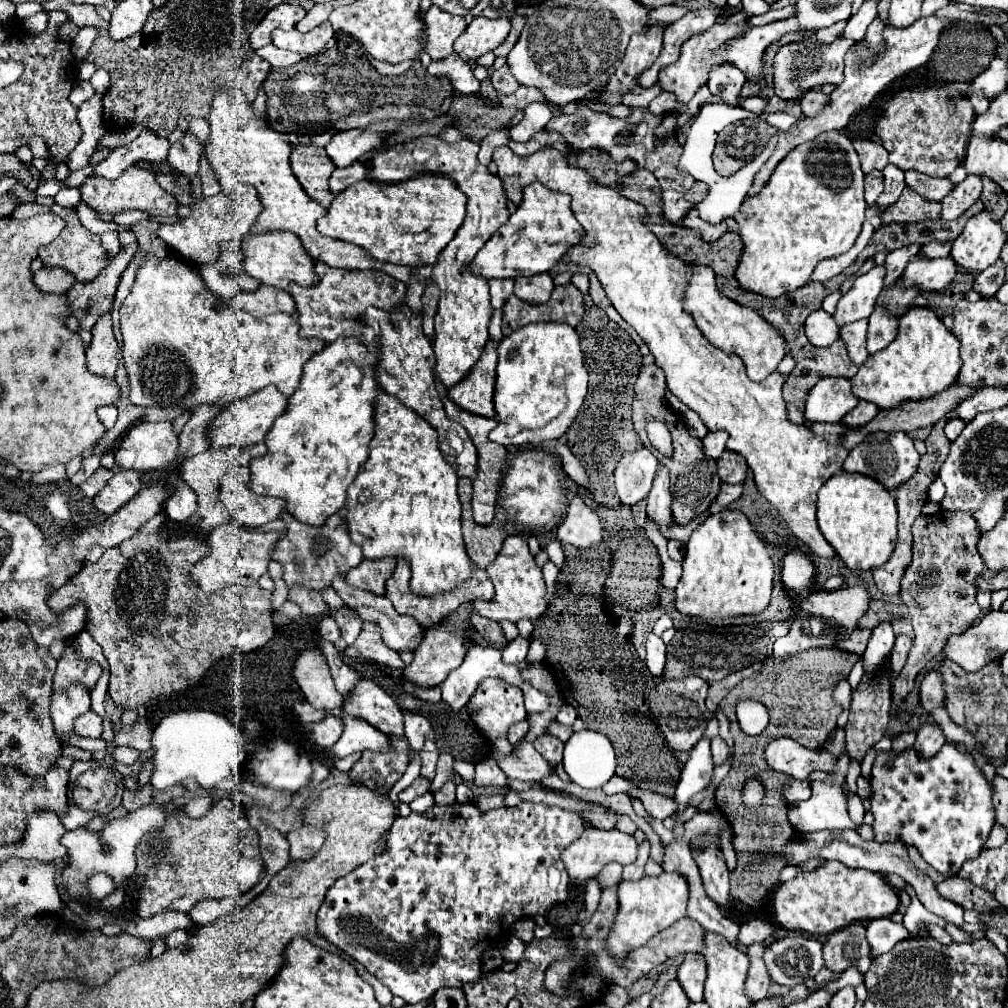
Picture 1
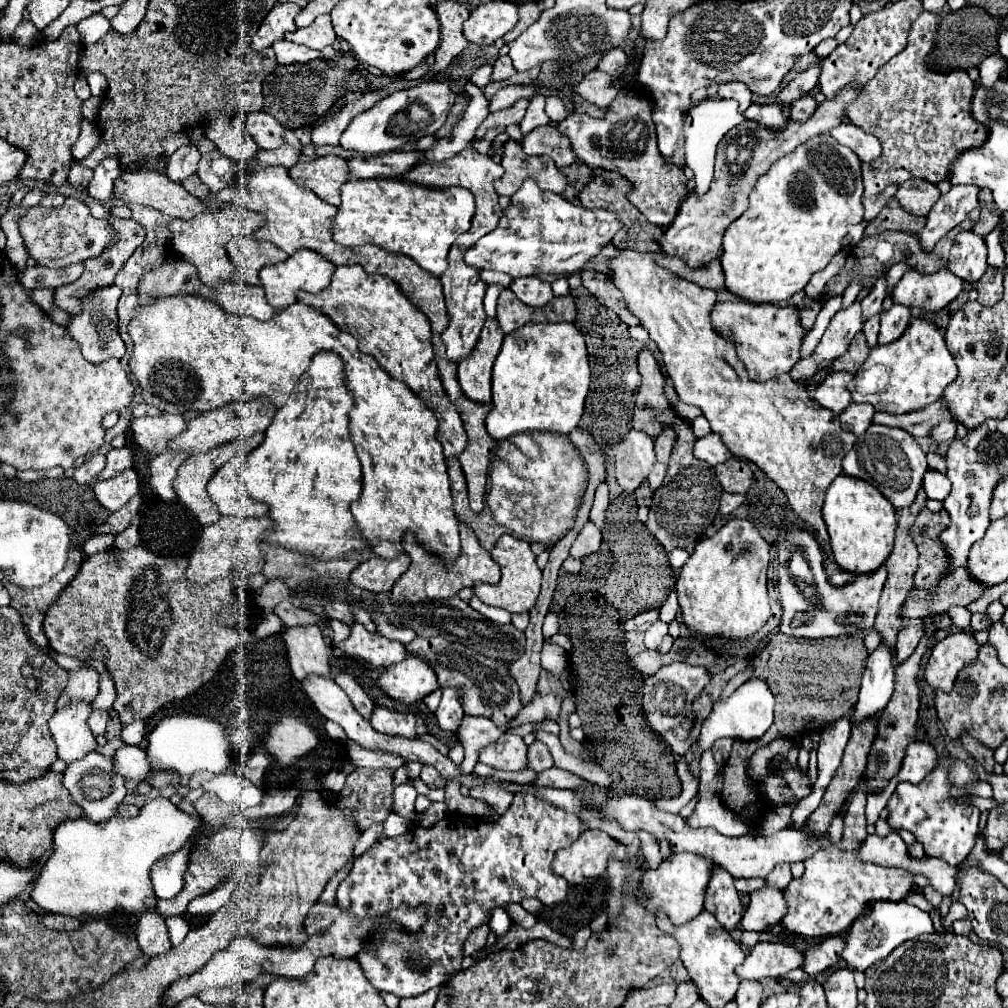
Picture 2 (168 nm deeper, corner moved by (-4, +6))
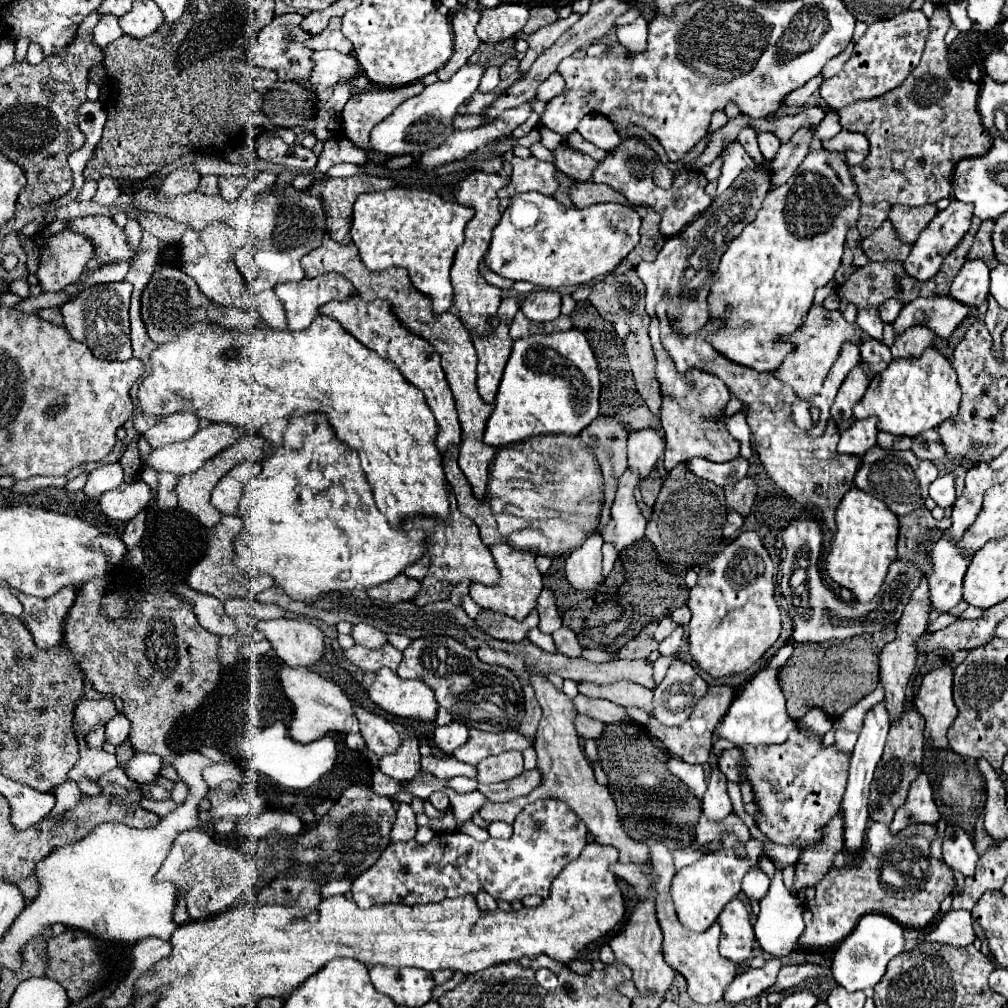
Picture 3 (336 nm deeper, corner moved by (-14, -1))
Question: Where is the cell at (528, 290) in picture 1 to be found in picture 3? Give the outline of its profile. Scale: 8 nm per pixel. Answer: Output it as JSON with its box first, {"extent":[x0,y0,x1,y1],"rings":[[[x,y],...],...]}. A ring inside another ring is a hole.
{"extent":[520,290,560,322],"rings":[[[534,290],[526,296],[520,310],[532,322],[550,322],[560,316],[560,294],[556,290]]]}

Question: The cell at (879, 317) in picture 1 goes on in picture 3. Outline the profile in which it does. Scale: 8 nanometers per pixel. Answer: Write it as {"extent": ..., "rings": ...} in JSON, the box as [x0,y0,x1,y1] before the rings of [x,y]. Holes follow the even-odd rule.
{"extent":[890,324,934,358],"rings":[[[916,324],[904,330],[904,334],[896,334],[890,350],[894,358],[916,358],[928,346],[934,346],[934,332]]]}

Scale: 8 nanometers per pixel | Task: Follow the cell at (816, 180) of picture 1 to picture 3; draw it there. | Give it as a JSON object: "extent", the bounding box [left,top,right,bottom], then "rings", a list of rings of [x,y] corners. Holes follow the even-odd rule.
{"extent":[708,148,862,372],"rings":[[[824,148],[810,150],[794,176],[766,194],[762,210],[756,214],[754,222],[750,222],[744,232],[730,242],[728,250],[720,258],[716,282],[708,296],[710,318],[724,316],[724,306],[730,306],[732,312],[726,326],[708,336],[710,344],[736,364],[750,366],[758,372],[774,372],[786,354],[794,350],[794,346],[782,342],[780,336],[794,332],[802,324],[804,314],[812,306],[816,288],[826,286],[834,278],[834,272],[842,262],[846,232],[858,224],[860,208],[862,200],[844,156]]]}

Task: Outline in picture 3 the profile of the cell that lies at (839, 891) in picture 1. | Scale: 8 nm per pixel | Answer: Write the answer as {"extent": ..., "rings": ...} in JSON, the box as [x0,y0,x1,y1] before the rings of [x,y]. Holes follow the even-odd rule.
{"extent":[800,820,954,948],"rings":[[[870,820],[860,856],[856,856],[856,860],[848,860],[842,868],[832,866],[828,876],[824,876],[824,880],[816,884],[816,896],[804,906],[806,928],[800,936],[802,946],[824,948],[840,944],[846,936],[852,934],[852,928],[856,928],[858,920],[870,912],[888,914],[906,928],[924,928],[938,916],[940,902],[950,896],[954,888],[952,870],[948,870],[942,862],[930,858],[928,876],[924,876],[924,880],[918,884],[918,890],[892,890],[880,880],[888,842],[892,842],[888,826]]]}

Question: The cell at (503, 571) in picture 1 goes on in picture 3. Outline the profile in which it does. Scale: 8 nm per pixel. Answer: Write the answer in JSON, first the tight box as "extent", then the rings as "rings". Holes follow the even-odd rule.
{"extent":[470,544,542,620],"rings":[[[496,544],[490,548],[494,562],[500,570],[500,582],[496,586],[484,586],[484,584],[470,584],[470,596],[476,604],[480,604],[484,610],[502,612],[506,616],[512,616],[516,620],[524,620],[528,612],[536,608],[536,600],[542,592],[542,574],[538,572],[534,560],[536,556],[532,552],[514,550],[510,544]]]}

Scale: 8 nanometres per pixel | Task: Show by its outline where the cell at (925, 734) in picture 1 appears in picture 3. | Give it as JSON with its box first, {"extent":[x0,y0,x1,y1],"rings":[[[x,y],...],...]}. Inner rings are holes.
{"extent":[890,772,940,832],"rings":[[[922,772],[912,782],[912,788],[908,792],[908,798],[906,798],[904,806],[896,810],[896,816],[894,816],[892,824],[890,824],[890,832],[900,832],[910,822],[936,824],[938,820],[940,820],[940,812],[938,812],[938,806],[934,802],[932,784],[930,784],[928,774]]]}

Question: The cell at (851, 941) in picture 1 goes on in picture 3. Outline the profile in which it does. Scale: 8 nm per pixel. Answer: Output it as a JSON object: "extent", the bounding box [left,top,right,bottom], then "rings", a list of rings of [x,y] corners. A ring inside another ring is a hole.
{"extent":[770,960,832,992],"rings":[[[826,960],[822,964],[800,964],[800,966],[784,966],[780,972],[778,972],[778,980],[776,984],[770,988],[770,992],[784,992],[788,988],[794,988],[794,986],[802,986],[804,982],[824,974],[830,970],[830,964],[832,960]]]}

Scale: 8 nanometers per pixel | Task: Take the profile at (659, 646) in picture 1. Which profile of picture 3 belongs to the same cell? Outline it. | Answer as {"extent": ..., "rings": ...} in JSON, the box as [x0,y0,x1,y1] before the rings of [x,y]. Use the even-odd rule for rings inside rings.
{"extent":[654,618,678,642],"rings":[[[668,618],[660,620],[660,622],[658,622],[658,628],[656,628],[656,632],[654,632],[654,640],[656,640],[656,642],[662,642],[664,638],[668,638],[668,636],[672,634],[672,630],[674,630],[676,626],[678,626],[678,624],[674,624],[674,622],[668,620]]]}

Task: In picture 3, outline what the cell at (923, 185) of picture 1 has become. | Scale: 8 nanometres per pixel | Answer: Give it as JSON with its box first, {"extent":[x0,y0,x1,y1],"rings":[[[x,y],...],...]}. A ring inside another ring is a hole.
{"extent":[890,204,938,244],"rings":[[[896,204],[890,210],[890,220],[892,220],[900,240],[906,244],[912,244],[912,242],[916,242],[920,232],[928,226],[928,222],[936,216],[936,212],[938,212],[938,208],[934,204],[924,204],[924,206],[916,206],[916,208],[904,208],[904,206]]]}

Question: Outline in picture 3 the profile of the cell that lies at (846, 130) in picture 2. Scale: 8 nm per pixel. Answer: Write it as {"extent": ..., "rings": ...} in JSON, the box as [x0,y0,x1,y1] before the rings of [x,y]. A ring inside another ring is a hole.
{"extent":[822,130,868,164],"rings":[[[850,130],[838,132],[834,138],[822,142],[826,150],[830,152],[844,152],[848,158],[848,164],[862,164],[868,156],[868,138],[864,134],[856,134]]]}

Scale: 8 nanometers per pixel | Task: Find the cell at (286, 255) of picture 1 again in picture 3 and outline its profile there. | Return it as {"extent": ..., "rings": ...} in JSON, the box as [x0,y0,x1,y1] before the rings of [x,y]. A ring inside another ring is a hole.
{"extent":[274,272,356,330],"rings":[[[330,272],[316,278],[302,278],[300,282],[278,284],[274,292],[284,304],[288,330],[304,330],[316,318],[322,304],[330,300],[346,300],[356,290],[350,280]]]}

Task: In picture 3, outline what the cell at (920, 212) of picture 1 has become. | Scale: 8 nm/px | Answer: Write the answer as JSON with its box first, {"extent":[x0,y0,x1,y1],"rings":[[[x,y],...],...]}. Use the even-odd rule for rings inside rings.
{"extent":[860,220,912,262],"rings":[[[886,220],[880,228],[876,228],[876,232],[872,232],[872,236],[860,242],[860,248],[874,262],[884,262],[888,258],[904,262],[912,250],[912,244],[900,244],[900,240],[896,240],[892,220]]]}

